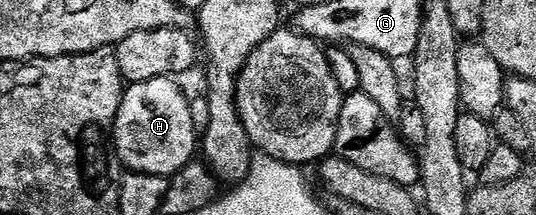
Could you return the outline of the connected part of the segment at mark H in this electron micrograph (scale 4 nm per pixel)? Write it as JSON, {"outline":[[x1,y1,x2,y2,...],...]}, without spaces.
{"outline":[[175,78,155,79,133,83,125,90,116,126,112,128,112,141,121,164,128,171,171,177,193,162,192,154,198,151,198,132,189,96,184,96,176,83,179,82]]}

